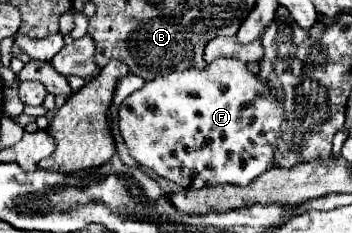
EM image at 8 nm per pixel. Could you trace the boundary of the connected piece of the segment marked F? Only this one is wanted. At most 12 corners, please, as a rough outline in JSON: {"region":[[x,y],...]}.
{"region":[[216,58],[130,94],[130,156],[182,188],[272,166],[282,104]]}

